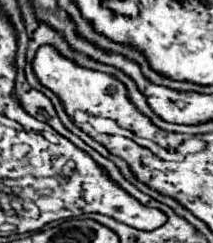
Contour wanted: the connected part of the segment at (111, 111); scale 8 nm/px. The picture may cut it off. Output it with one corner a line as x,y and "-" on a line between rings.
42,45
34,57
34,73
38,77
38,81
48,87
50,91
54,91
64,107
66,107
66,113
70,117
74,117
74,111
86,111
90,115
100,115
100,117
108,117
108,119
114,119
118,121
120,127
124,129
130,129
134,135
138,137
146,137
146,139
152,139
156,143
168,143
168,147
174,151
178,149
178,145
192,137
192,135
180,135
180,133
170,133
170,131
164,131
160,127
156,127
144,113
140,113
136,109
136,105
130,101
128,97
128,89
124,83
120,83
114,75
108,75
108,73
102,73
102,71
94,71
94,69
86,69
86,67
80,67
76,61
64,57
56,47
52,45

